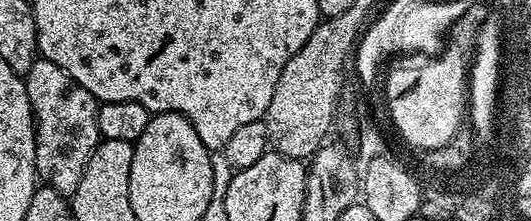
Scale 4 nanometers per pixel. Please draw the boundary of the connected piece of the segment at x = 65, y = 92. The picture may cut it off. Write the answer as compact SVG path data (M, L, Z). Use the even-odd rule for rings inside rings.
M38 58L24 76L26 92L30 98L30 108L34 110L36 130L36 169L38 178L43 184L56 189L67 197L76 193L76 185L80 185L80 177L84 177L84 169L88 165L88 157L98 148L99 100L88 93L60 65L52 65L52 61Z

